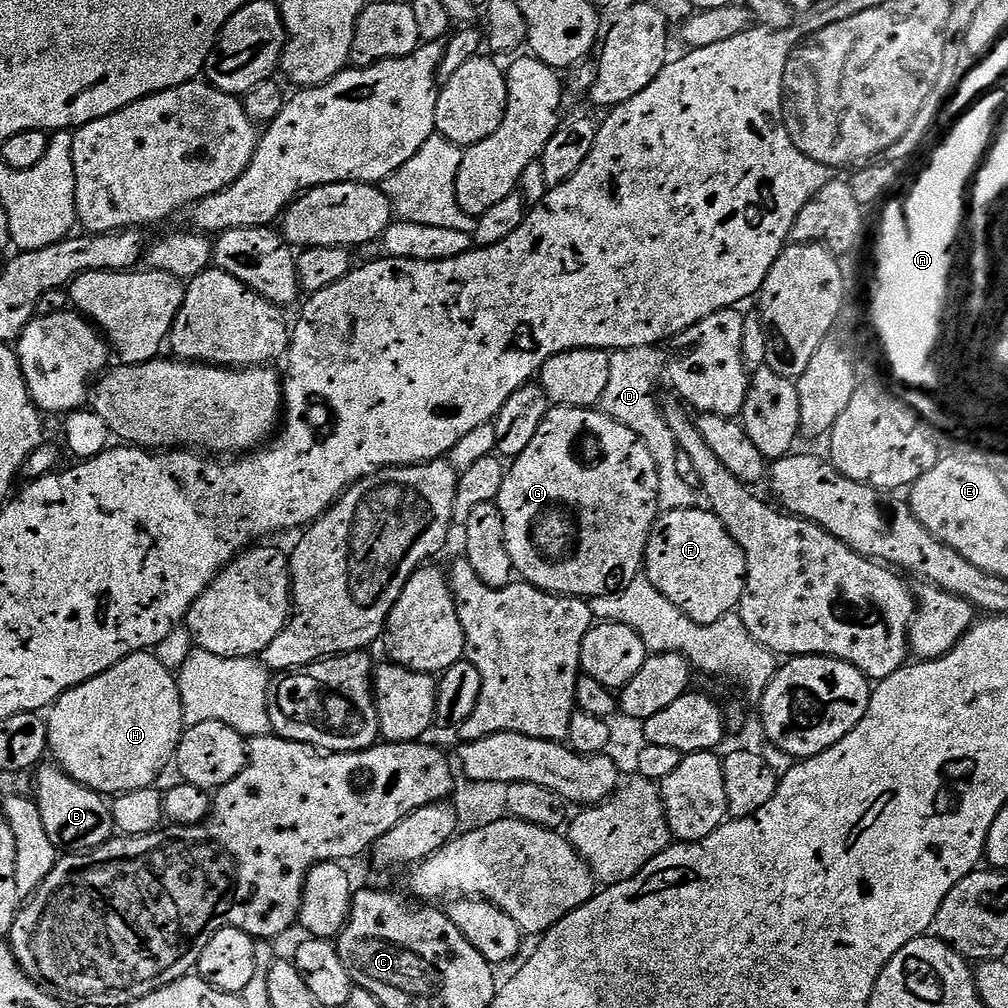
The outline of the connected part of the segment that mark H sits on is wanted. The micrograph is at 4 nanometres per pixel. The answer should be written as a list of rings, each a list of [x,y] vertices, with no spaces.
[[[151,651],[135,652],[110,670],[62,694],[52,705],[46,719],[51,759],[70,778],[105,798],[153,787],[157,783],[156,779],[163,774],[164,767],[173,763],[186,727],[177,677],[166,670],[166,666],[162,666],[162,662],[158,662]]]

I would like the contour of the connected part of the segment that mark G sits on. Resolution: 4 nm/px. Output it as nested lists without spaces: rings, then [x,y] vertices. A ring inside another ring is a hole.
[[[552,406],[549,407],[542,426],[538,426],[538,434],[534,434],[530,446],[526,446],[526,450],[522,450],[522,454],[511,461],[506,478],[502,482],[502,490],[494,503],[500,508],[508,541],[525,540],[528,544],[537,544],[538,547],[545,548],[548,551],[528,552],[525,556],[519,550],[513,551],[512,567],[518,570],[519,575],[520,572],[524,575],[521,577],[527,583],[533,584],[536,588],[541,588],[543,592],[554,592],[558,596],[575,596],[577,598],[611,596],[619,592],[621,588],[631,584],[633,580],[641,575],[644,566],[644,551],[648,545],[648,539],[652,537],[652,527],[661,515],[658,466],[655,465],[654,458],[651,457],[646,442],[638,434],[634,434],[632,430],[627,429],[622,422],[615,421],[614,418],[608,417],[599,410]]]

